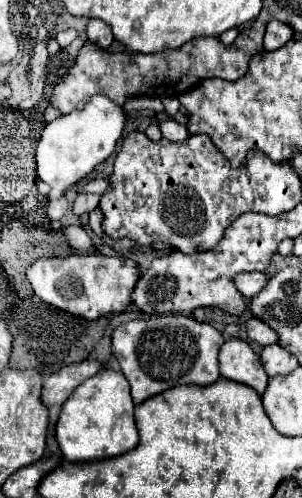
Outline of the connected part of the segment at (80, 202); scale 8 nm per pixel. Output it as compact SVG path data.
M79 194L77 200L73 202L73 214L75 216L83 216L89 214L91 210L95 210L99 204L99 194Z

